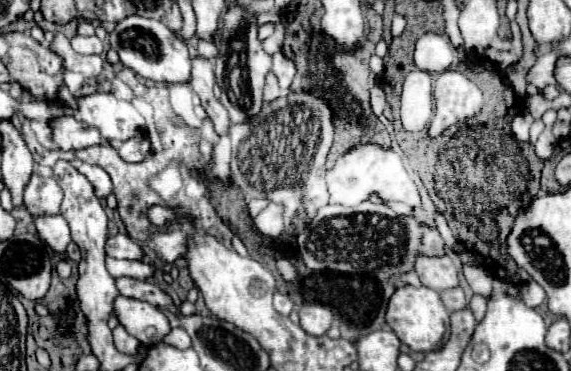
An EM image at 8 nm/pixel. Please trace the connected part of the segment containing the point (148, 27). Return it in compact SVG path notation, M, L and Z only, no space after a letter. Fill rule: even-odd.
M127 16L121 20L111 32L111 48L117 50L123 66L131 68L135 74L155 80L155 82L189 82L189 52L185 40L175 36L163 22L143 18L143 16Z

